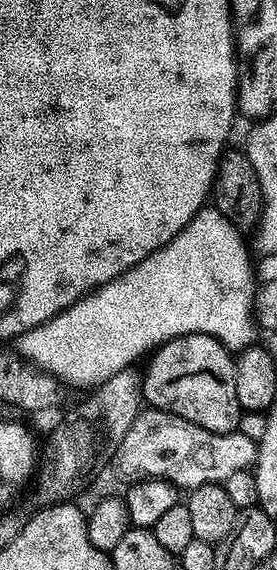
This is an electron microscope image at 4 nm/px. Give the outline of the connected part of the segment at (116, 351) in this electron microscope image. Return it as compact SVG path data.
M203 208L196 212L196 216L192 216L190 223L183 228L180 233L173 238L168 244L164 244L164 248L160 248L156 252L152 252L144 260L140 260L140 264L136 264L128 272L124 272L116 280L112 280L108 284L104 284L98 290L93 290L91 294L86 294L76 304L72 304L64 312L60 312L52 320L48 320L44 324L40 324L36 328L32 328L28 332L24 332L16 339L17 353L23 355L27 362L34 363L41 370L46 370L50 374L57 376L60 382L74 386L90 386L89 388L97 388L102 382L108 380L112 376L116 376L121 370L129 370L134 366L134 358L138 358L141 354L147 355L163 346L165 342L170 342L173 338L179 338L185 334L207 334L212 336L231 352L241 352L255 345L259 341L260 327L256 321L254 313L254 295L256 293L256 275L255 267L252 265L252 258L242 251L242 242L240 239L240 231L235 228L231 222L219 211L213 208Z

